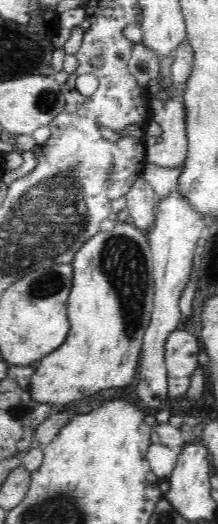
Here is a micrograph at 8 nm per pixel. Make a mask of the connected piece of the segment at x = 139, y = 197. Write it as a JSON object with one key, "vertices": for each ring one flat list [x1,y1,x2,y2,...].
{"vertices":[[140,177,130,187,130,191,124,193,124,199,126,208,123,217,131,221,136,228,147,232,155,217,157,196,154,189]]}

